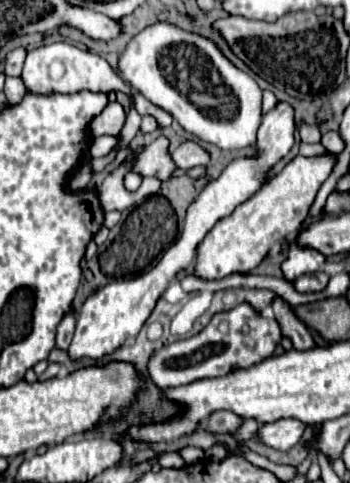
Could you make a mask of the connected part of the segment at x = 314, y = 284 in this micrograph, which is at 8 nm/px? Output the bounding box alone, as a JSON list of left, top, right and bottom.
[295,272,329,292]

